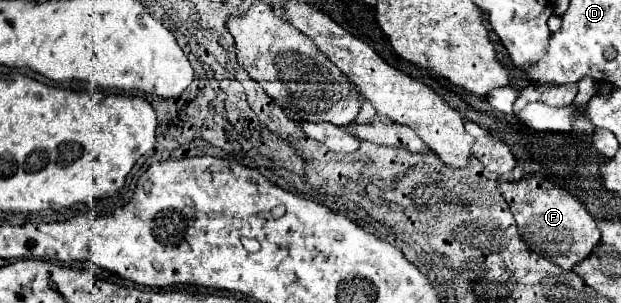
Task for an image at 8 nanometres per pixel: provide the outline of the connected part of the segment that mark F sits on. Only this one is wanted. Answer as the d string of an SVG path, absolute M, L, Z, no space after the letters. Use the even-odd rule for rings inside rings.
M531 174L517 182L501 182L497 188L515 216L523 242L535 252L547 252L549 260L559 264L563 270L571 270L573 264L581 262L595 248L599 228L593 216L583 208L581 202L577 202L577 198L573 198L573 194L555 186L551 180Z

